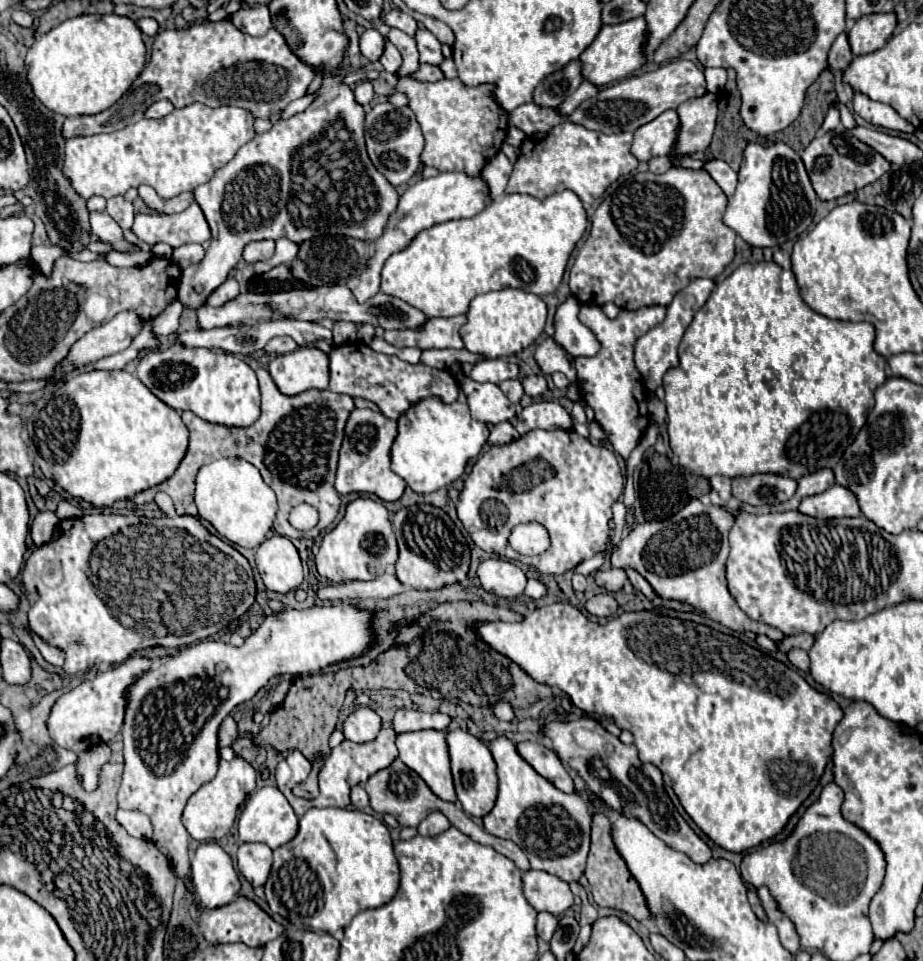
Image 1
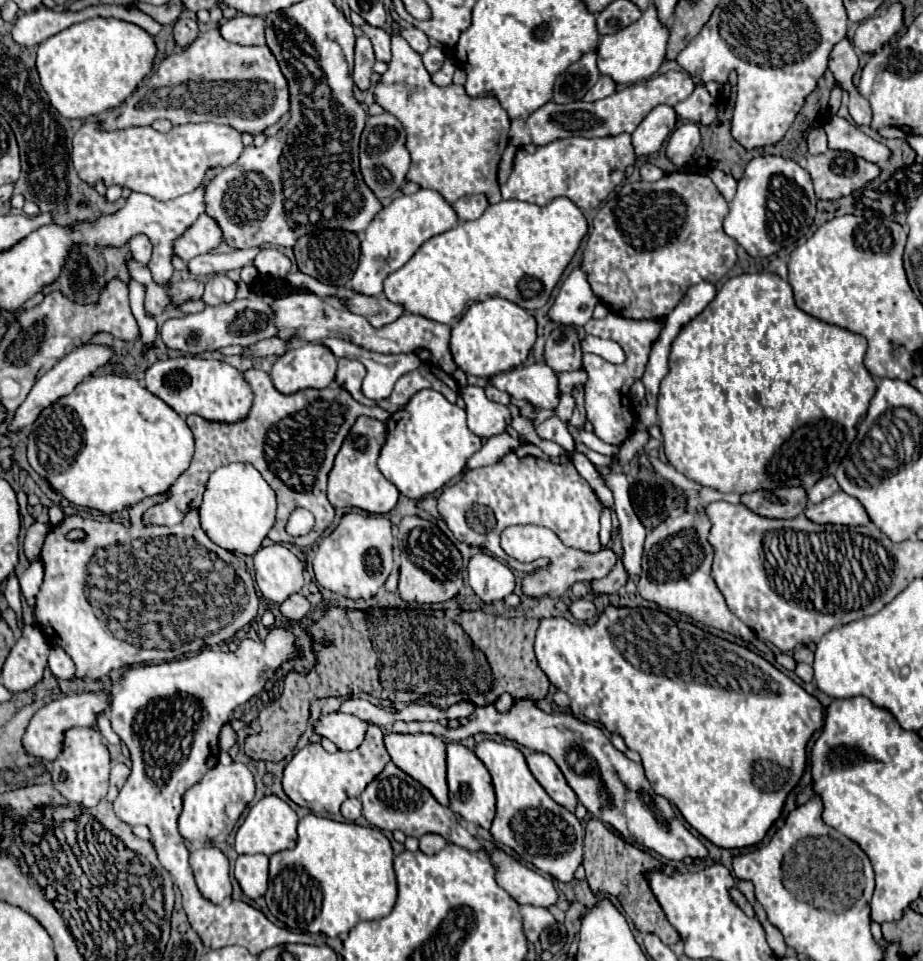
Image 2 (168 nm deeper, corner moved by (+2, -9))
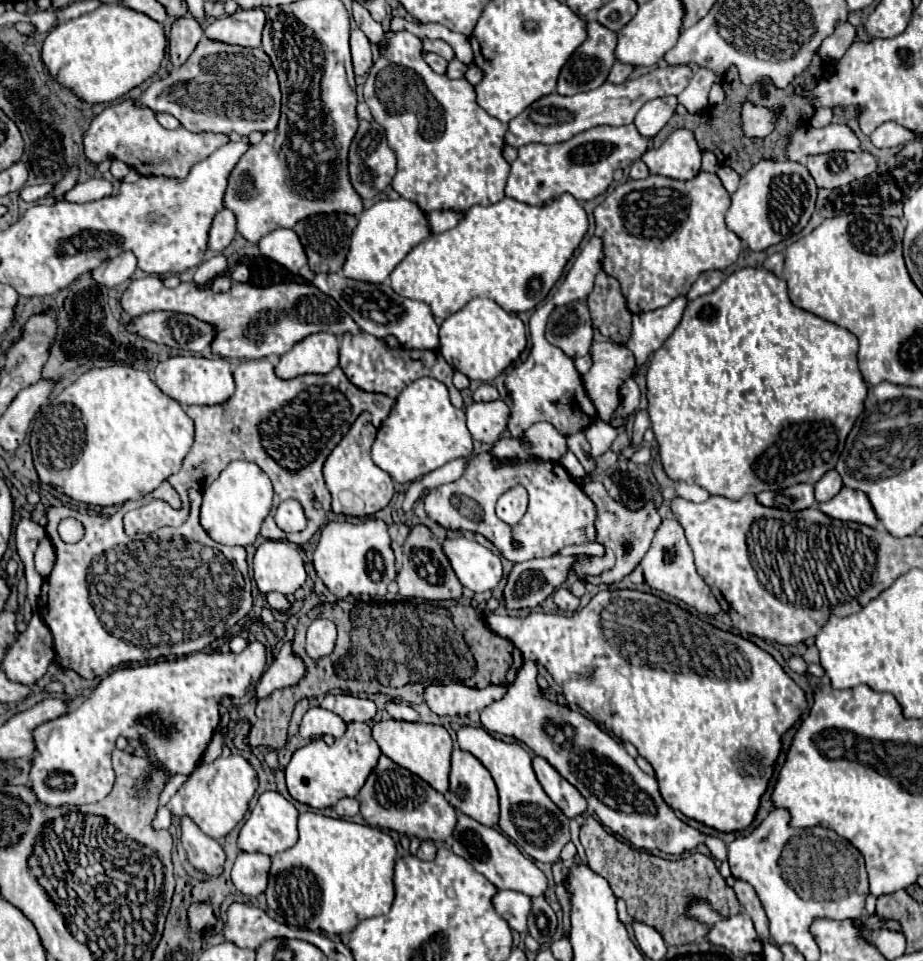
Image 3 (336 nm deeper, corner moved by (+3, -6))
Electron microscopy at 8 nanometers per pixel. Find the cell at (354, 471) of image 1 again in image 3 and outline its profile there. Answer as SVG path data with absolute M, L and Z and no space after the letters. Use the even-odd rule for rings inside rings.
M363 413L363 415L359 415L359 419L351 425L347 435L339 441L339 445L327 457L327 461L323 465L323 477L325 477L327 489L333 495L333 503L331 503L333 513L367 517L367 515L373 515L375 511L383 509L391 501L391 497L395 493L391 477L389 477L389 473L379 469L371 461L371 443L375 439L375 433L377 433L377 429L371 425L371 415Z

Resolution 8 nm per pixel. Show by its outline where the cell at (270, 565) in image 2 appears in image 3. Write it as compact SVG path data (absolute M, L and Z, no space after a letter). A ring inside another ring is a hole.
M265 539L255 551L253 571L261 593L279 591L283 595L291 595L307 579L297 545L289 541Z

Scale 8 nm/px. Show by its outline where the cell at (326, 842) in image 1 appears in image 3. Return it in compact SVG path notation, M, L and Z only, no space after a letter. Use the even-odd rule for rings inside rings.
M301 813L299 815L299 841L277 855L269 873L269 887L265 891L267 905L281 915L287 925L303 927L309 931L321 931L327 937L345 939L359 921L375 915L385 915L393 903L393 867L397 847L395 841L381 829L369 825L357 825L345 819L325 817L323 813Z

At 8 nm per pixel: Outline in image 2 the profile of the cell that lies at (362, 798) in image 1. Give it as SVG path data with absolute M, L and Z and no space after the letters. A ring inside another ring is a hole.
M348 798L344 804L342 804L342 816L350 822L358 820L362 816L362 802L358 798Z

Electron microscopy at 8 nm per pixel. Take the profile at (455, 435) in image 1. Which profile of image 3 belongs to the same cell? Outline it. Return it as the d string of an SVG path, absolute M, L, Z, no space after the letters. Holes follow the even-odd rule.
M421 377L407 385L389 417L377 431L371 447L371 457L377 467L387 471L395 483L411 483L429 471L459 459L473 451L473 437L465 425L463 409L455 409L449 401L447 387L433 379Z

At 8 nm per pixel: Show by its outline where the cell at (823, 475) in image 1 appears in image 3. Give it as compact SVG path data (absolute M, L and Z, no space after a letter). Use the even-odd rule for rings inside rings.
M835 469L827 471L827 475L823 475L823 479L819 479L819 483L815 485L815 499L819 503L825 503L829 499L833 499L843 487L843 481L839 477L839 473Z

